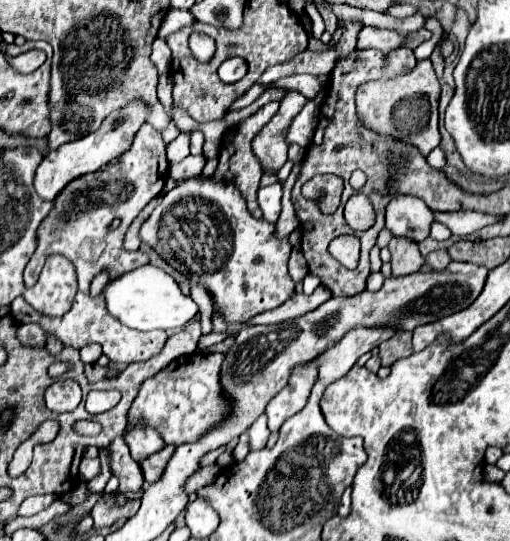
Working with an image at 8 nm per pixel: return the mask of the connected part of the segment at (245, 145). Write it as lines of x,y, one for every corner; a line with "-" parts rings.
276,100
264,104
264,106
258,108
252,116
244,118
240,124
236,124
236,126
232,126
232,128
226,130
226,138
228,138
228,140
222,142
222,146
220,146
220,156
218,156
218,168
216,168
214,176
210,176
210,180
214,180
214,182
220,182
220,180
232,182
232,184
240,190
242,198
248,202
248,210
250,210
250,214
252,214
254,218
262,218
262,210
260,210
260,206
258,206
258,202
256,202
256,190
258,190
258,186
260,186
262,168
260,168
260,162
256,160
256,156
252,154
250,140
252,140
254,132
260,130
260,128
276,114
278,104
280,104
280,102
276,102

